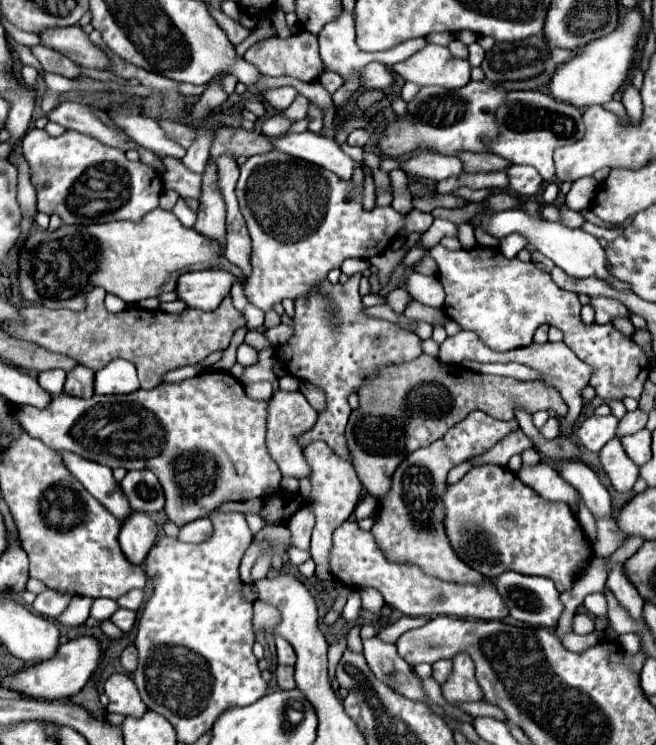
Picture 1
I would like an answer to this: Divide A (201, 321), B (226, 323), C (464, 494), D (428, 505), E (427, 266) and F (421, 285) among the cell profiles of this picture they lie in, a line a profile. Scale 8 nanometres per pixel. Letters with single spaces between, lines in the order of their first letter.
A B
C
D
E
F

